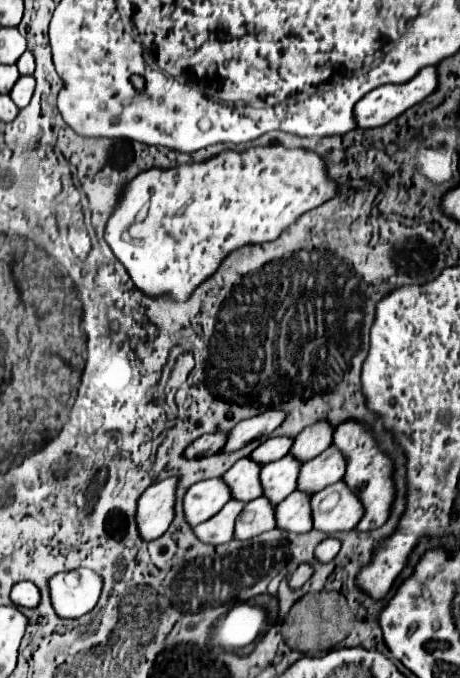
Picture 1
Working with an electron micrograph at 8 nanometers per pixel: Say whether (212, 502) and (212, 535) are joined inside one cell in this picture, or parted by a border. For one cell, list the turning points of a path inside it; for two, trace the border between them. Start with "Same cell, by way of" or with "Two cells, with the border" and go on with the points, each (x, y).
Two cells, with the border (192, 527), (198, 526), (215, 516), (215, 514), (218, 514), (223, 509), (223, 506), (233, 499)

